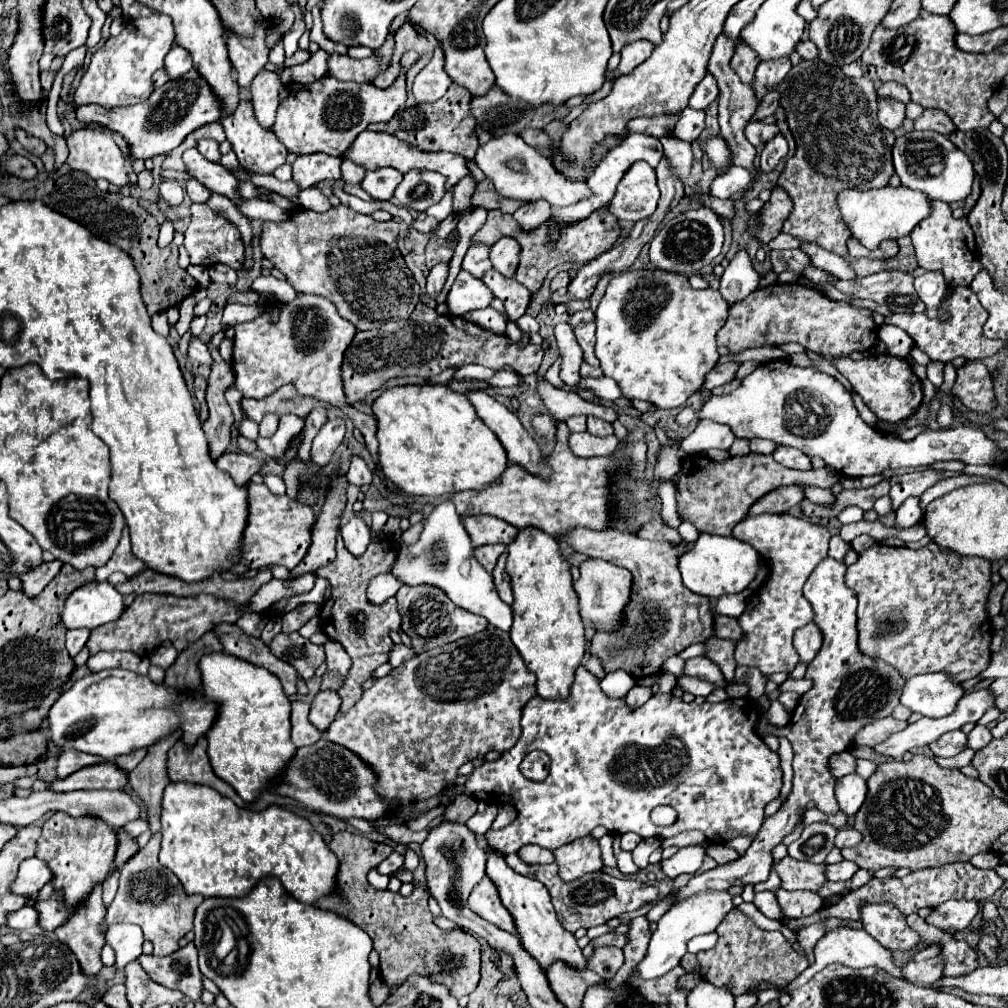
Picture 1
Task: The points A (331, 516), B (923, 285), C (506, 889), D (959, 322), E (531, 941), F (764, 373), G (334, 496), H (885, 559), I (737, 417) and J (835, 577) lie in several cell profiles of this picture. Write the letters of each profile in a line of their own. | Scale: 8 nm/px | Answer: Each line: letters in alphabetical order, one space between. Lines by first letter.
A G
B
C E
D
F I
H
J

